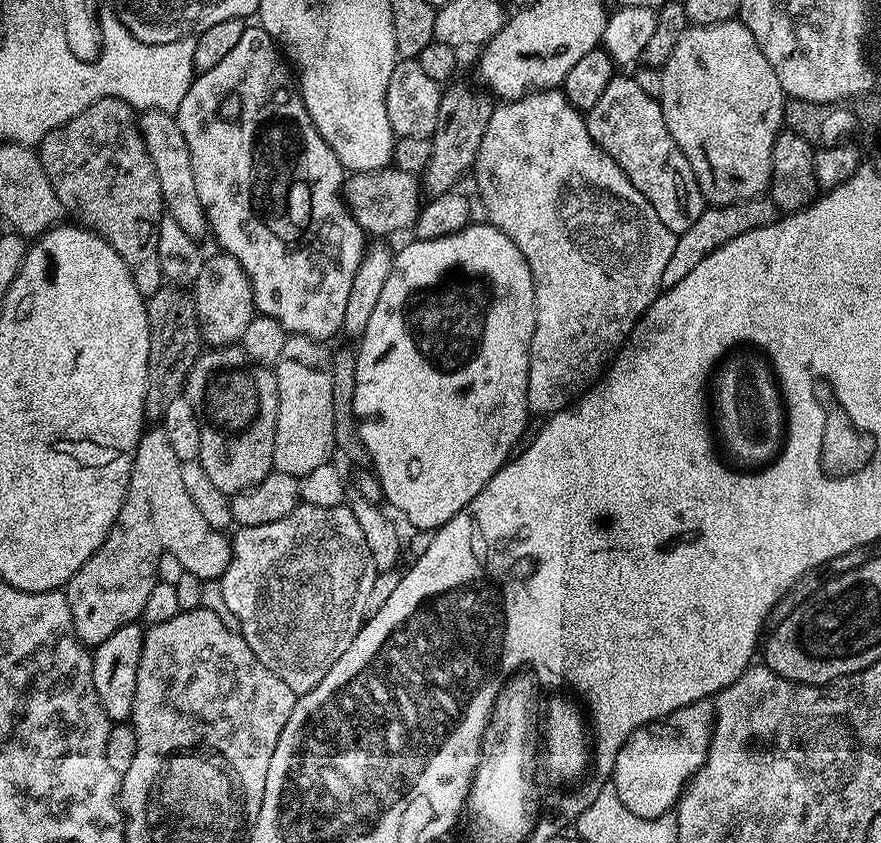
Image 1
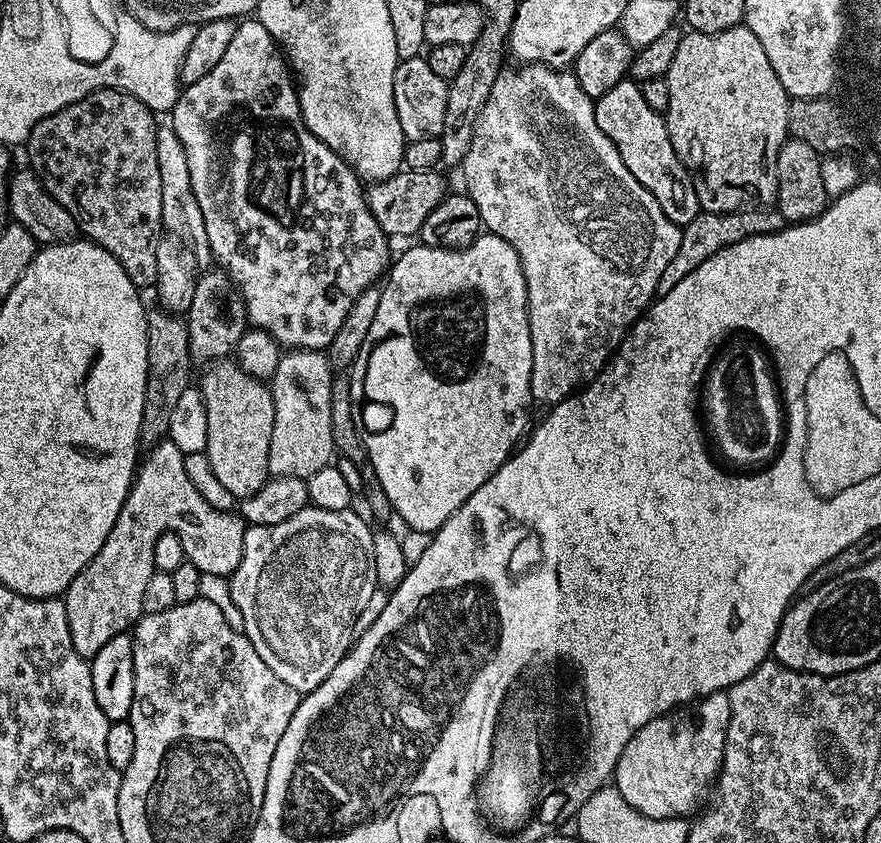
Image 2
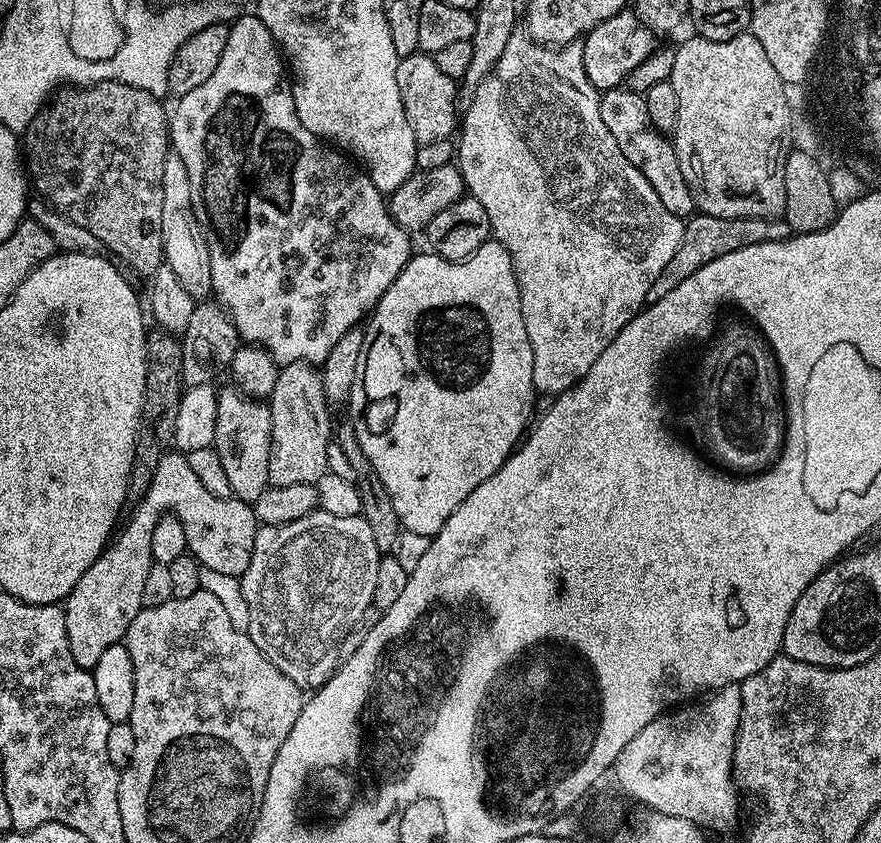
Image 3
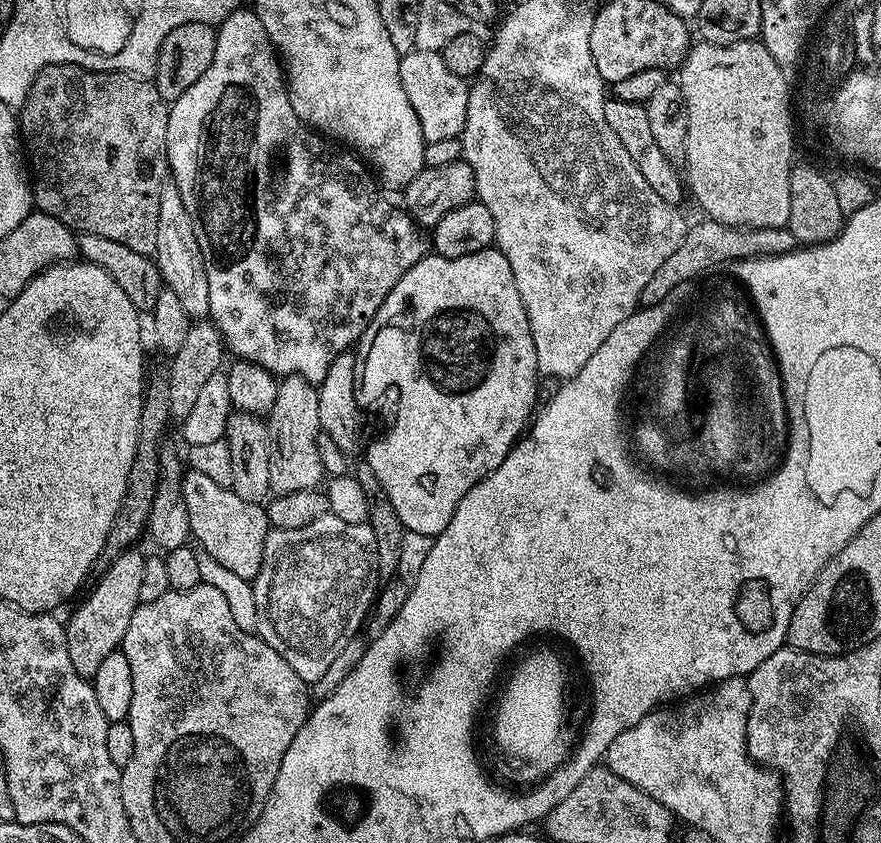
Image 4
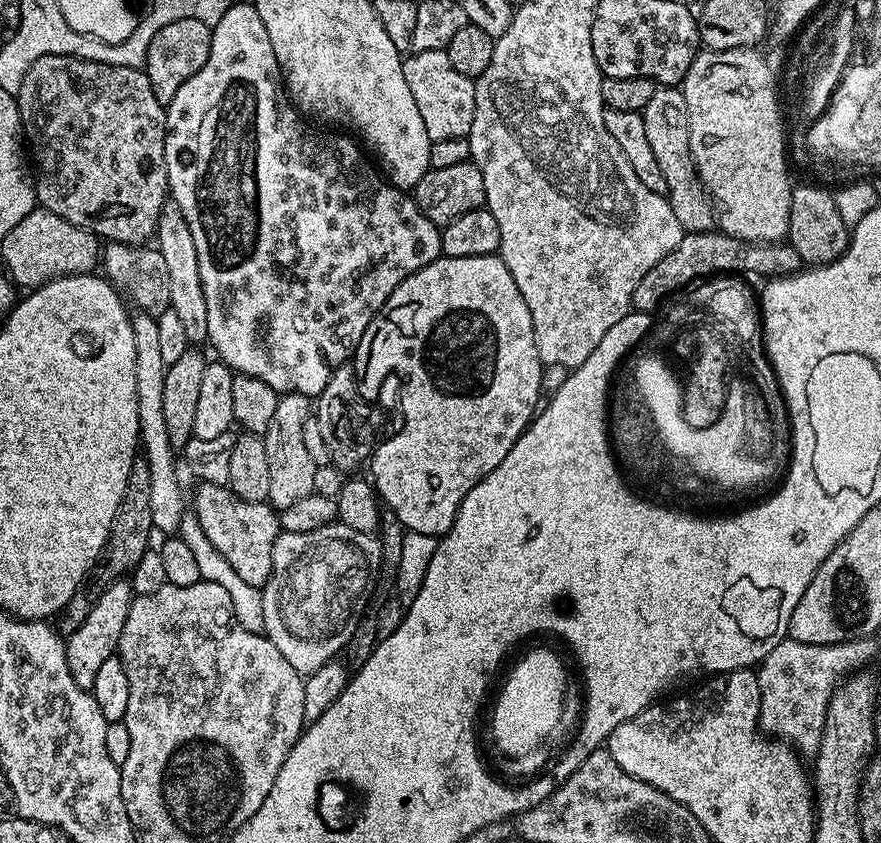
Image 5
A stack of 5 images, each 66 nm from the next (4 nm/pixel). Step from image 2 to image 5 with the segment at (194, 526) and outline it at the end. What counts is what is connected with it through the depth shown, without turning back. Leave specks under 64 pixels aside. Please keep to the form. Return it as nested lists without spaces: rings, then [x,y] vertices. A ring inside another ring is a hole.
[[[201,483],[199,487],[196,492],[196,508],[194,508],[198,526],[202,526],[202,531],[206,533],[206,538],[210,538],[218,554],[222,554],[226,562],[234,566],[234,571],[238,574],[238,578],[242,578],[242,582],[263,589],[270,578],[274,542],[282,531],[277,509],[267,502],[246,502],[246,498],[238,498],[238,494],[234,494],[231,488],[222,484]],[[127,579],[116,580],[100,595],[98,602],[94,602],[94,610],[86,617],[86,622],[78,626],[67,637],[66,666],[70,666],[70,678],[78,682],[78,686],[92,689],[98,679],[98,669],[106,662],[106,658],[117,655],[122,638],[122,626],[126,626],[126,614],[134,599],[132,585]]]

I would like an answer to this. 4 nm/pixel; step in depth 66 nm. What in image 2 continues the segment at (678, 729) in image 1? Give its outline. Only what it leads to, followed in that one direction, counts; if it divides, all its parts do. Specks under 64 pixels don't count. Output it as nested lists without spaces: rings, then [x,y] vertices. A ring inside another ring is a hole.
[[[727,691],[715,692],[691,706],[681,706],[664,716],[646,722],[646,726],[642,726],[642,730],[638,730],[634,738],[626,742],[622,758],[618,758],[614,777],[615,791],[620,792],[625,802],[634,806],[634,810],[638,810],[643,816],[655,820],[691,817],[705,803],[720,774],[720,767],[724,761],[726,730],[729,726],[730,702]]]

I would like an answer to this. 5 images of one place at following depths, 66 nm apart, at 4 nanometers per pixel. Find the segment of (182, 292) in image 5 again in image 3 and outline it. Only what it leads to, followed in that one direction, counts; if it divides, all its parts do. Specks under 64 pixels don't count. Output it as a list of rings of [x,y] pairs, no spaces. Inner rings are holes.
[[[175,154],[165,156],[162,162],[162,250],[164,264],[174,270],[174,278],[182,282],[186,294],[190,294],[197,302],[207,301],[213,295],[210,250],[206,246],[202,226],[198,226],[198,218],[194,218],[194,206],[190,202],[190,178],[186,175],[186,166],[183,165],[182,158]]]

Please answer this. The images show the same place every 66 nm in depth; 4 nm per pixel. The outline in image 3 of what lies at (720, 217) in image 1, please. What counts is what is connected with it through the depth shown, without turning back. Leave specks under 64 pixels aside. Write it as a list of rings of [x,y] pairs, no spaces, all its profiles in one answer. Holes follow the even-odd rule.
[[[696,214],[685,223],[682,234],[682,246],[674,250],[674,258],[666,262],[662,274],[654,278],[654,286],[650,286],[648,304],[658,302],[658,298],[666,298],[678,282],[690,278],[694,270],[702,270],[706,262],[714,262],[714,258],[722,258],[722,254],[730,254],[730,250],[742,250],[742,246],[758,246],[758,242],[778,242],[789,240],[793,236],[790,227],[783,218],[714,218]]]

